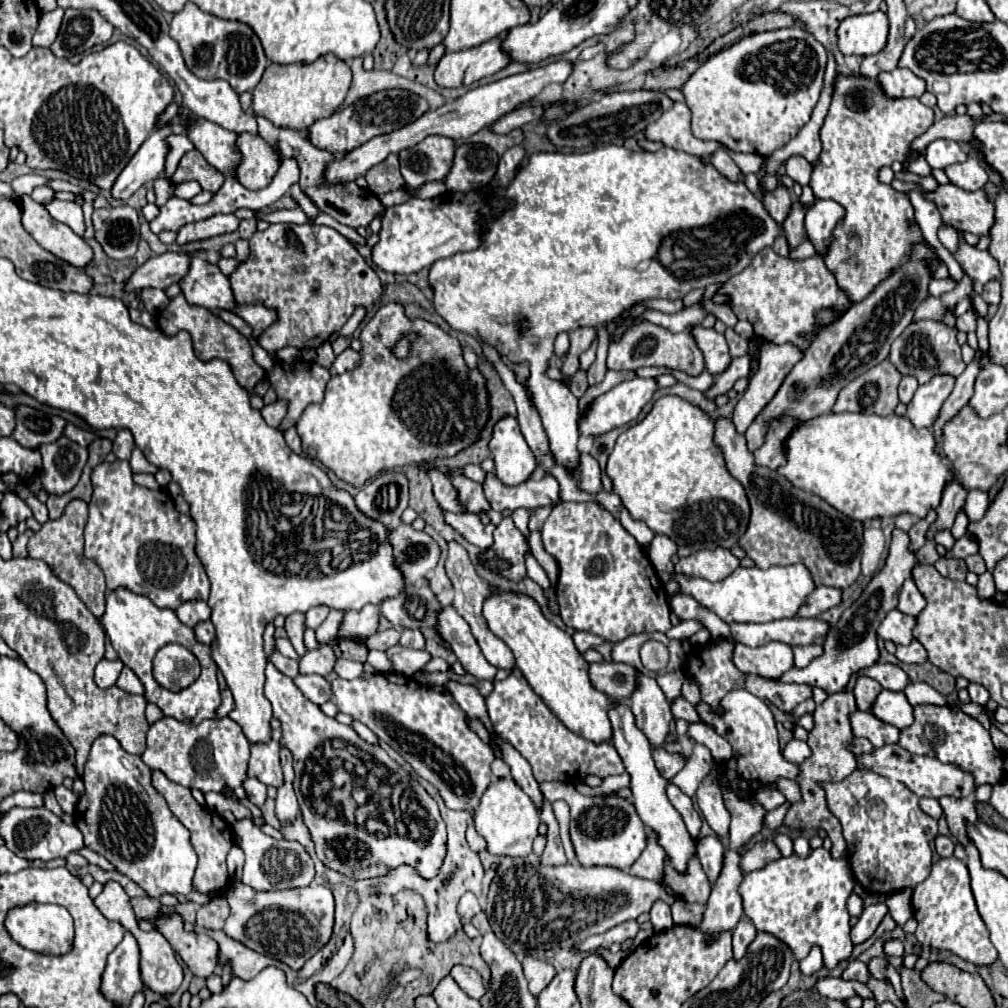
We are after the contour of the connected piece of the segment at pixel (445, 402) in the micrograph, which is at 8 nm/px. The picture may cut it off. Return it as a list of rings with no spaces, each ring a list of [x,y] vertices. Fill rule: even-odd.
[[[390,302],[384,304],[362,328],[360,342],[360,364],[354,370],[332,376],[326,384],[324,400],[310,404],[296,424],[298,436],[302,438],[302,448],[310,458],[320,460],[344,482],[362,486],[364,482],[376,478],[382,470],[456,456],[480,438],[490,418],[486,376],[478,368],[466,366],[462,346],[454,336],[428,320],[410,320],[400,302]],[[406,334],[416,334],[416,340],[410,342],[410,354],[406,358],[396,358],[392,348]]]

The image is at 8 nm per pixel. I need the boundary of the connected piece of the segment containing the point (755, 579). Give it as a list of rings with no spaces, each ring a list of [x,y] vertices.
[[[792,564],[792,566],[770,566],[766,570],[762,568],[736,568],[728,578],[720,580],[720,582],[708,582],[704,578],[686,578],[686,576],[670,576],[670,574],[662,574],[662,580],[668,582],[670,578],[676,578],[682,586],[682,594],[690,594],[694,596],[700,604],[704,604],[704,608],[712,610],[714,614],[718,614],[724,622],[772,622],[772,620],[780,620],[780,618],[796,618],[798,616],[798,608],[806,602],[808,594],[816,588],[810,570],[804,564]]]

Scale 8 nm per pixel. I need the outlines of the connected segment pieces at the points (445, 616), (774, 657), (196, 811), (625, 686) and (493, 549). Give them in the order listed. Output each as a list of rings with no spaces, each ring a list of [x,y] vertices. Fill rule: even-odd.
[[[444,606],[444,610],[440,612],[438,630],[440,630],[442,638],[446,642],[450,642],[452,652],[456,654],[456,658],[460,660],[460,664],[464,666],[464,670],[468,674],[472,674],[480,680],[494,680],[498,668],[492,666],[484,658],[484,654],[482,654],[476,638],[472,636],[468,624],[452,606]]]
[[[770,642],[760,648],[736,644],[732,660],[742,672],[758,674],[764,678],[780,678],[794,666],[792,648],[784,642]]]
[[[152,772],[152,784],[154,788],[166,798],[168,808],[174,812],[174,816],[190,830],[192,834],[192,846],[198,852],[198,868],[194,874],[194,886],[200,892],[220,892],[224,894],[230,886],[230,876],[228,876],[228,868],[226,868],[226,856],[232,848],[232,830],[230,826],[214,812],[210,812],[208,808],[202,808],[190,794],[188,788],[170,782],[162,772]]]
[[[598,662],[590,664],[590,676],[592,684],[596,684],[596,688],[600,688],[602,692],[608,692],[618,700],[628,700],[636,690],[638,670],[630,664]]]
[[[506,516],[494,530],[494,544],[486,550],[482,550],[482,560],[500,560],[510,564],[508,568],[500,570],[500,574],[512,582],[520,582],[526,578],[526,554],[530,552],[530,546],[524,538],[524,534],[514,526],[512,518]]]

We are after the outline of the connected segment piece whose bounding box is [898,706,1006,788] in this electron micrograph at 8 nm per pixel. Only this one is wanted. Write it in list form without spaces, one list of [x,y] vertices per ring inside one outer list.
[[[914,706],[914,724],[900,732],[902,748],[912,754],[934,756],[944,764],[956,764],[974,776],[974,786],[998,784],[1004,780],[1004,754],[990,740],[988,730],[956,706]]]

